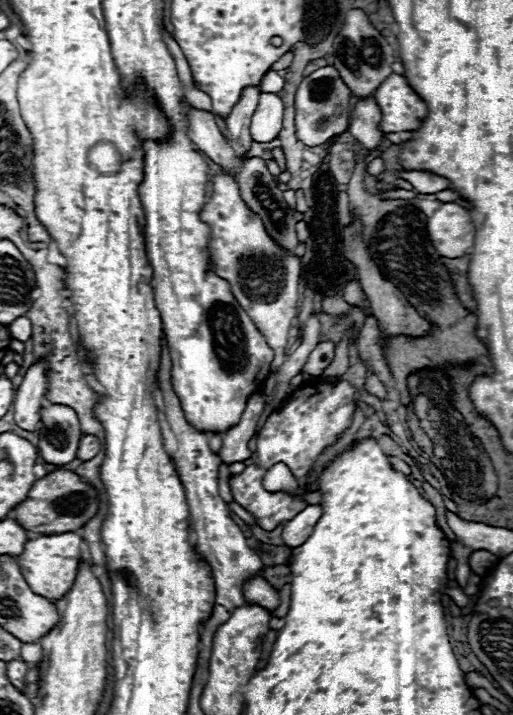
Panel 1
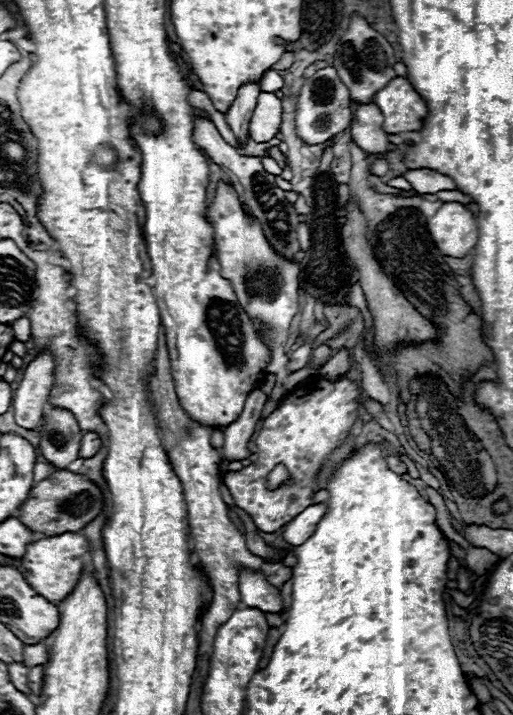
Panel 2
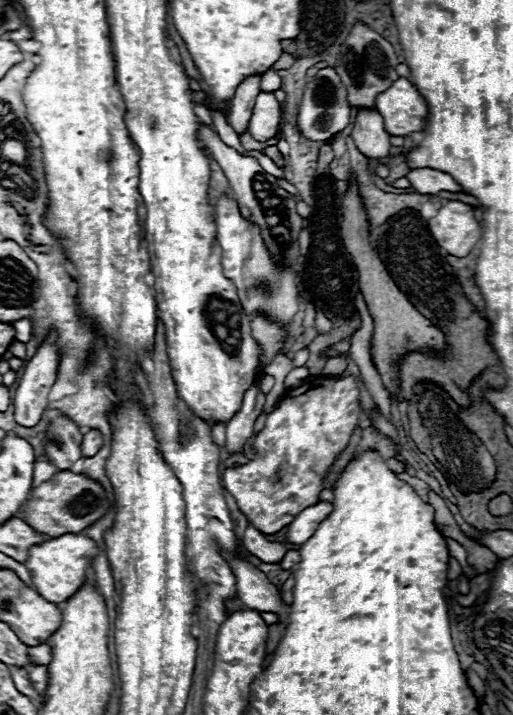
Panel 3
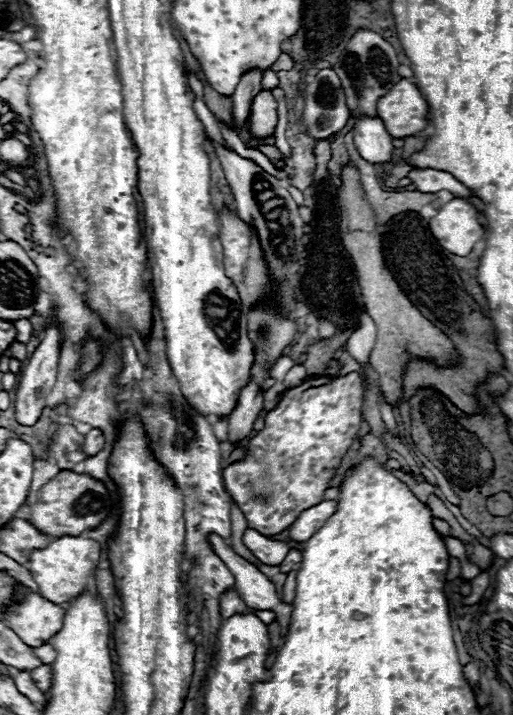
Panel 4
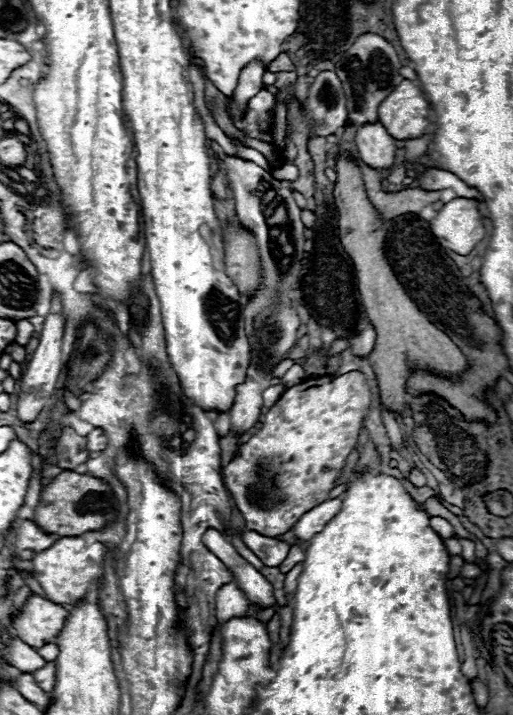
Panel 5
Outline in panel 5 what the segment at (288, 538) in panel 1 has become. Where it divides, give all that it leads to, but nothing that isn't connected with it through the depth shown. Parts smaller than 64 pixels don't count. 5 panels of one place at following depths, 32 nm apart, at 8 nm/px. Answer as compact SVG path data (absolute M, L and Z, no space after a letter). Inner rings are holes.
M334 498L334 500L326 500L318 506L314 506L312 510L304 512L300 516L300 520L292 526L294 536L298 540L310 540L310 536L314 536L322 530L322 524L326 524L326 520L332 520L338 514L340 506L342 506L342 500Z

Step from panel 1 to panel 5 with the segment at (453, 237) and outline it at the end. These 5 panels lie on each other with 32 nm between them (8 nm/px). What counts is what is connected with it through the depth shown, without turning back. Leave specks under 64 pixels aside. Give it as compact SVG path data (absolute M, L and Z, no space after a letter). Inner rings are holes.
M454 198L438 210L438 216L430 222L430 230L444 248L466 256L486 234L480 218L474 200Z

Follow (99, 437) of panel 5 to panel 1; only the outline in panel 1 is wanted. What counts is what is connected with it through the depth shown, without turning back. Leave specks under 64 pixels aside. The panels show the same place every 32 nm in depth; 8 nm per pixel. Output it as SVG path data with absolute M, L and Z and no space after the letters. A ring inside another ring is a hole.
M82 436L78 452L76 452L76 458L82 460L82 462L92 460L100 450L102 450L102 444L100 444L100 440L96 436Z

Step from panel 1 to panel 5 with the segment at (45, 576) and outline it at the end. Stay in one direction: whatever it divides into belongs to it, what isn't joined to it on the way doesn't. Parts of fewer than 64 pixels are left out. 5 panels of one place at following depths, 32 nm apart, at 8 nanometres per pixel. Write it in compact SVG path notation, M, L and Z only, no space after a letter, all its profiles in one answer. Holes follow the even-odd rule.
M64 536L50 548L32 556L32 574L40 582L46 598L54 604L76 604L82 598L94 597L103 584L102 562L108 548L100 542L86 542L82 536Z

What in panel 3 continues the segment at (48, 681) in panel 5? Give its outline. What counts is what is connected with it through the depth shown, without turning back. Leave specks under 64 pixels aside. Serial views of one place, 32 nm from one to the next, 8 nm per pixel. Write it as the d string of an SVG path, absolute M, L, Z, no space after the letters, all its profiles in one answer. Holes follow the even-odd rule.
M37 665L28 668L30 680L34 682L37 690L44 692L48 685L48 669L45 665Z

